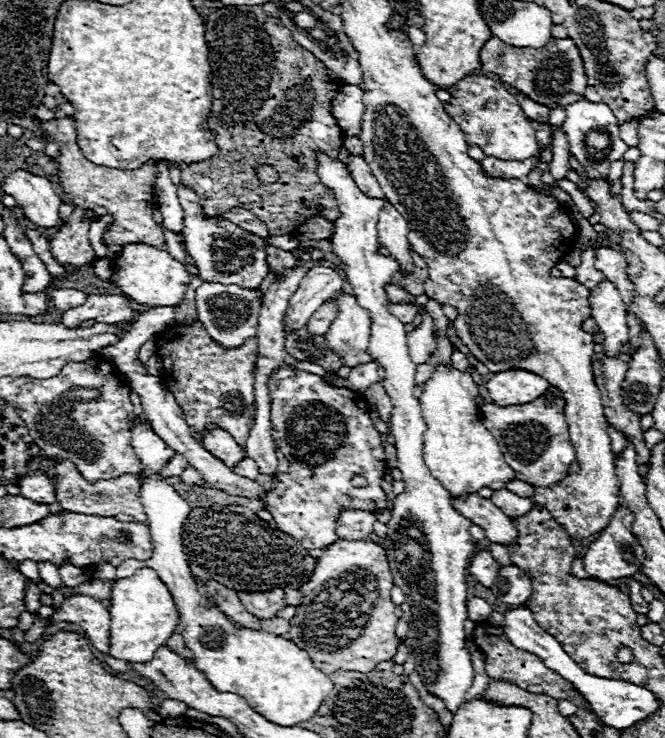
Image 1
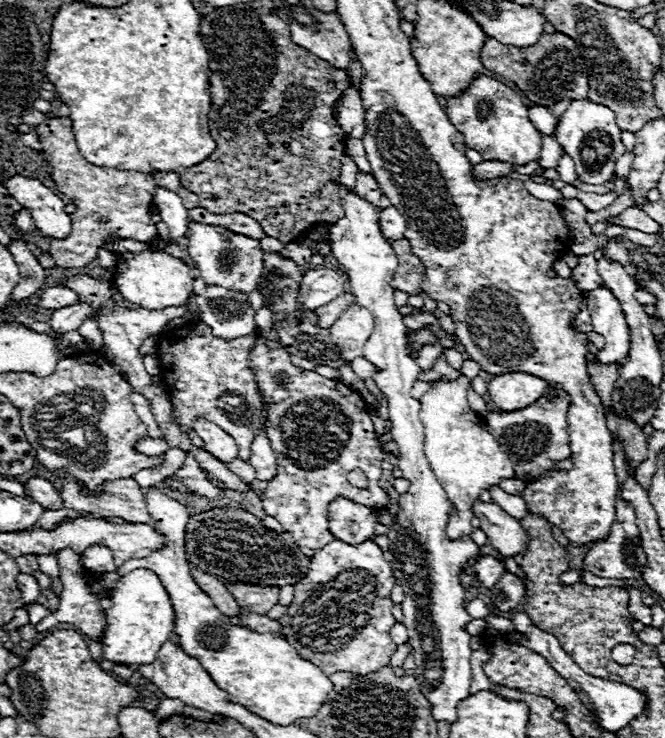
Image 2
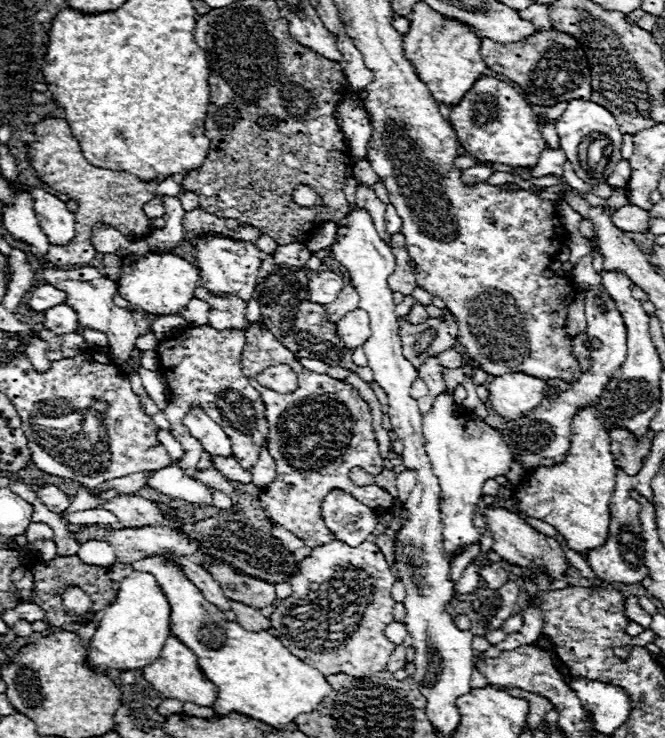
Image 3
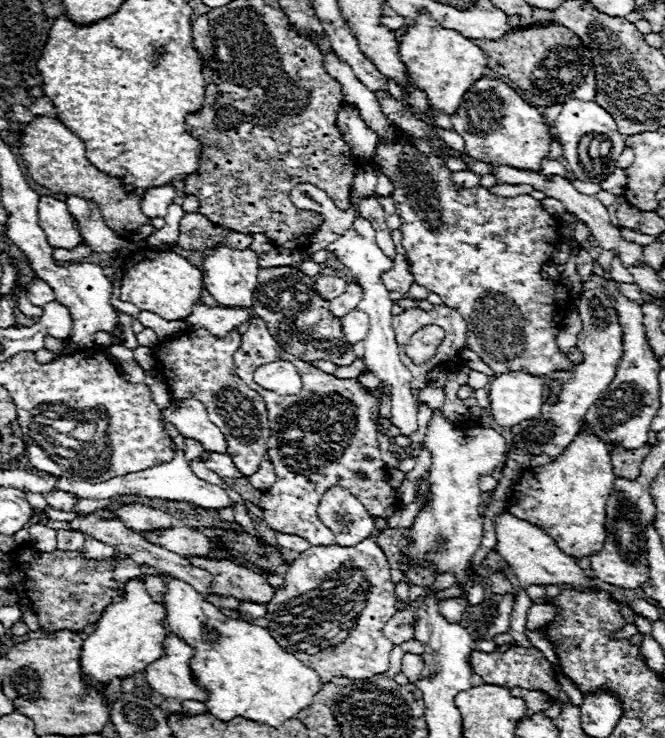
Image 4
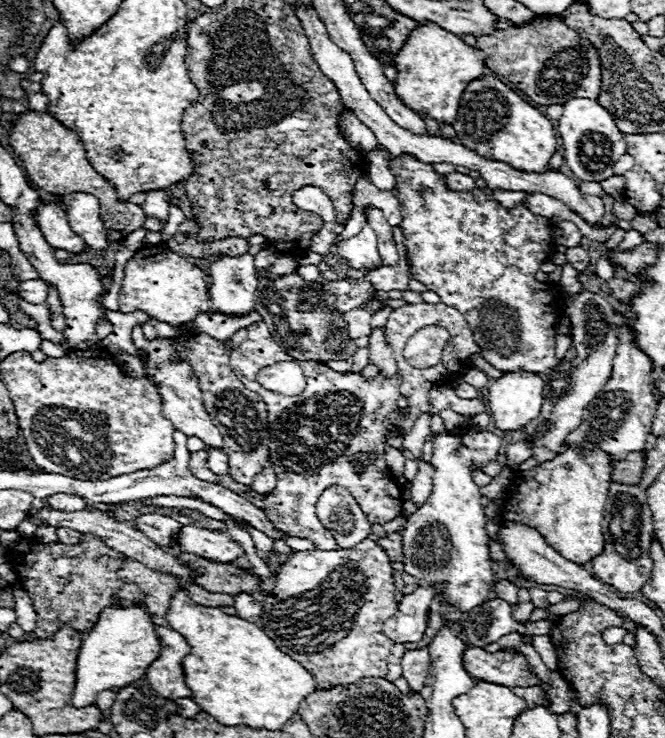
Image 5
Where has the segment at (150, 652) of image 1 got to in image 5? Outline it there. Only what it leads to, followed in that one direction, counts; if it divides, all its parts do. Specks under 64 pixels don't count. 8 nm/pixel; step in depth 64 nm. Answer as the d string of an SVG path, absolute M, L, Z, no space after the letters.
M138 602L132 606L110 606L100 612L96 626L88 632L86 640L78 652L76 666L76 690L72 696L72 704L76 708L88 706L96 702L96 692L122 688L142 678L146 668L160 656L160 638L156 634L152 614L146 608L146 602Z

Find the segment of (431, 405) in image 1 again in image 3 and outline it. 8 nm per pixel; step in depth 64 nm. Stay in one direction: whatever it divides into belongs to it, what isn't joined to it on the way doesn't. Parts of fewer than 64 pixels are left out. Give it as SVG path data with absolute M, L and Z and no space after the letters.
M456 386L452 394L442 392L434 398L432 408L422 418L426 454L442 490L440 512L444 522L446 552L456 550L460 544L474 544L480 538L480 532L472 524L472 518L482 496L482 486L486 480L506 476L512 466L512 456L506 444L502 442L502 436L482 420L475 420L468 412L460 414L462 410L454 408L454 402L462 402L464 398L466 398L464 386Z

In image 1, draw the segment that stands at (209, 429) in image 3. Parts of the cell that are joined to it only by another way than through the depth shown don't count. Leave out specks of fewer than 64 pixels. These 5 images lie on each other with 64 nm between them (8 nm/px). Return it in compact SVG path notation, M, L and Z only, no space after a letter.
M222 428L206 432L202 442L208 452L212 452L218 460L224 460L224 464L228 464L230 468L234 468L240 460L246 458L246 452L240 448L240 444Z

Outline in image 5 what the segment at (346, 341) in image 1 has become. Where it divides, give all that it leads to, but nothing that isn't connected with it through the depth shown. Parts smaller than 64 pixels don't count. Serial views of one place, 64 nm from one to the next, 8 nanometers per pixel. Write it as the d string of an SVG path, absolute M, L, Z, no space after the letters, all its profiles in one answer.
M354 308L352 312L346 312L344 320L348 324L348 336L352 336L352 340L368 336L370 330L372 330L372 326L370 326L370 312L366 312L362 308Z

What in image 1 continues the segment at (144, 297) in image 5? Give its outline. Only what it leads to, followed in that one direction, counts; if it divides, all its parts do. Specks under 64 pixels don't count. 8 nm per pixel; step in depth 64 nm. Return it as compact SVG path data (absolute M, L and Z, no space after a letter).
M134 242L134 244L122 246L120 256L114 258L110 282L116 284L124 296L130 296L130 300L136 300L138 304L144 304L148 308L156 308L156 306L180 304L180 300L188 288L190 276L188 276L184 264L174 260L166 250L148 246L144 242Z

